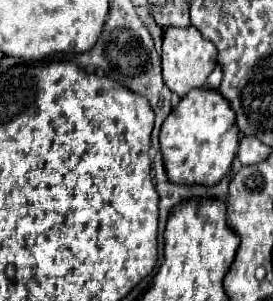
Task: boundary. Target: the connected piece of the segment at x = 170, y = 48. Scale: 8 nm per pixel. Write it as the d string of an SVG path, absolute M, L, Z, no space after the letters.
M164 28L164 44L162 44L162 74L172 92L180 98L186 96L192 88L202 88L206 84L208 74L216 66L218 50L210 40L206 40L198 28Z

